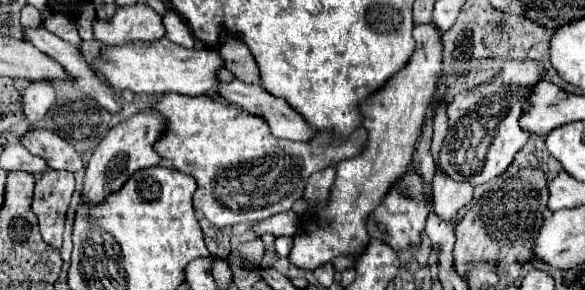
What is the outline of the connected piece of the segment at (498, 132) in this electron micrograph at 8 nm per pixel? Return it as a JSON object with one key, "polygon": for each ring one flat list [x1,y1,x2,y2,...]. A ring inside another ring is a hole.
{"polygon":[[507,60,503,70,495,78,475,86,473,90,457,94,453,102,447,106,449,130,439,150,437,168,445,176,457,182,465,180,471,186,485,184,487,180,505,172,505,168,513,162,513,156,525,146,529,138,529,132,523,132,519,128,519,118,523,114,523,102,527,100,529,90,539,80,541,80,541,66,537,62],[473,138,481,146,481,150,485,148,483,158,467,158,467,150,471,148,471,144,475,144,471,142]]}

